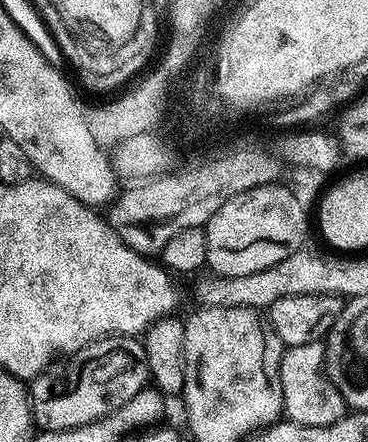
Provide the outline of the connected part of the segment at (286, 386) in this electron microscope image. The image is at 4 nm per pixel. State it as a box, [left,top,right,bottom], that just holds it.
[279,341,349,426]

